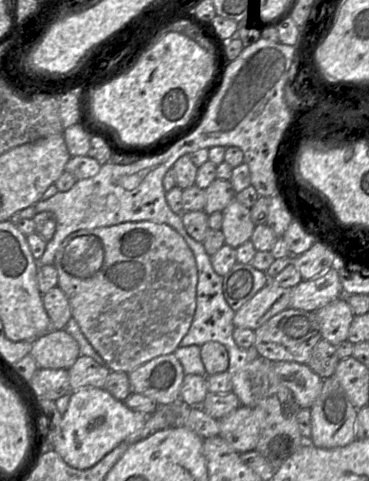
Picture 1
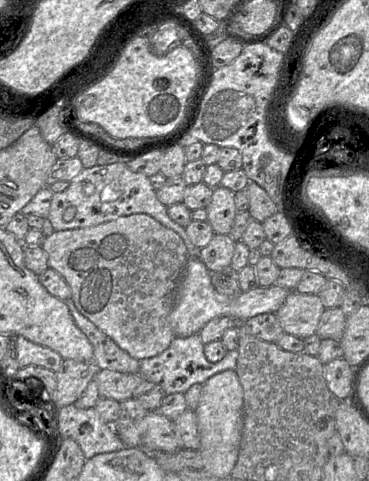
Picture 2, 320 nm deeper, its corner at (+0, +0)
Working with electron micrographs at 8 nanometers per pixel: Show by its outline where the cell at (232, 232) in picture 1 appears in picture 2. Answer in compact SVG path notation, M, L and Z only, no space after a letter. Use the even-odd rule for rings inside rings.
M218 185L213 188L209 204L205 207L207 222L215 234L229 234L236 215L235 192Z

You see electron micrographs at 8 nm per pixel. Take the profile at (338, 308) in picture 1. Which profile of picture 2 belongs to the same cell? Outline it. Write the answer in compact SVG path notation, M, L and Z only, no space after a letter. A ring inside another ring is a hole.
M290 291L275 312L284 333L304 339L316 333L325 307L317 294Z

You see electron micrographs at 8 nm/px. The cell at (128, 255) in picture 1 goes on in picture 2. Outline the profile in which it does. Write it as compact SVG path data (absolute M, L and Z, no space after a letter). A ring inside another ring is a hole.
M136 213L120 216L114 220L91 227L54 231L51 235L45 237L42 248L47 254L48 266L59 273L69 285L71 298L79 312L109 336L122 350L126 351L131 357L142 360L157 356L169 347L175 338L175 334L169 323L169 315L175 304L177 287L184 276L189 259L187 247L183 239L175 231L165 227L148 214Z

